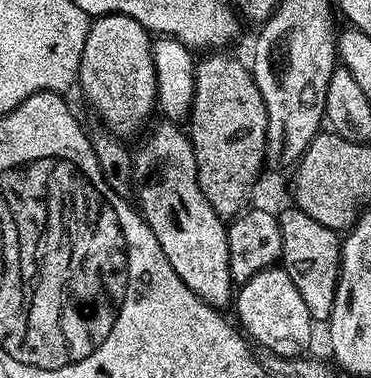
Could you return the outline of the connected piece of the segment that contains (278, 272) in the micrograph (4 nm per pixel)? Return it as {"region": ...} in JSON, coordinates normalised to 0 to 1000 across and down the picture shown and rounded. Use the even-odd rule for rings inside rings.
{"region":[[[749,701],[693,720],[693,730],[652,749],[631,780],[631,810],[633,831],[644,839],[642,860],[660,876],[663,892],[679,907],[712,915],[722,939],[801,947],[830,934],[827,913],[838,905],[844,865],[833,815],[822,815],[822,794],[811,794],[811,772],[801,772],[790,741],[779,741],[779,730]]]}

